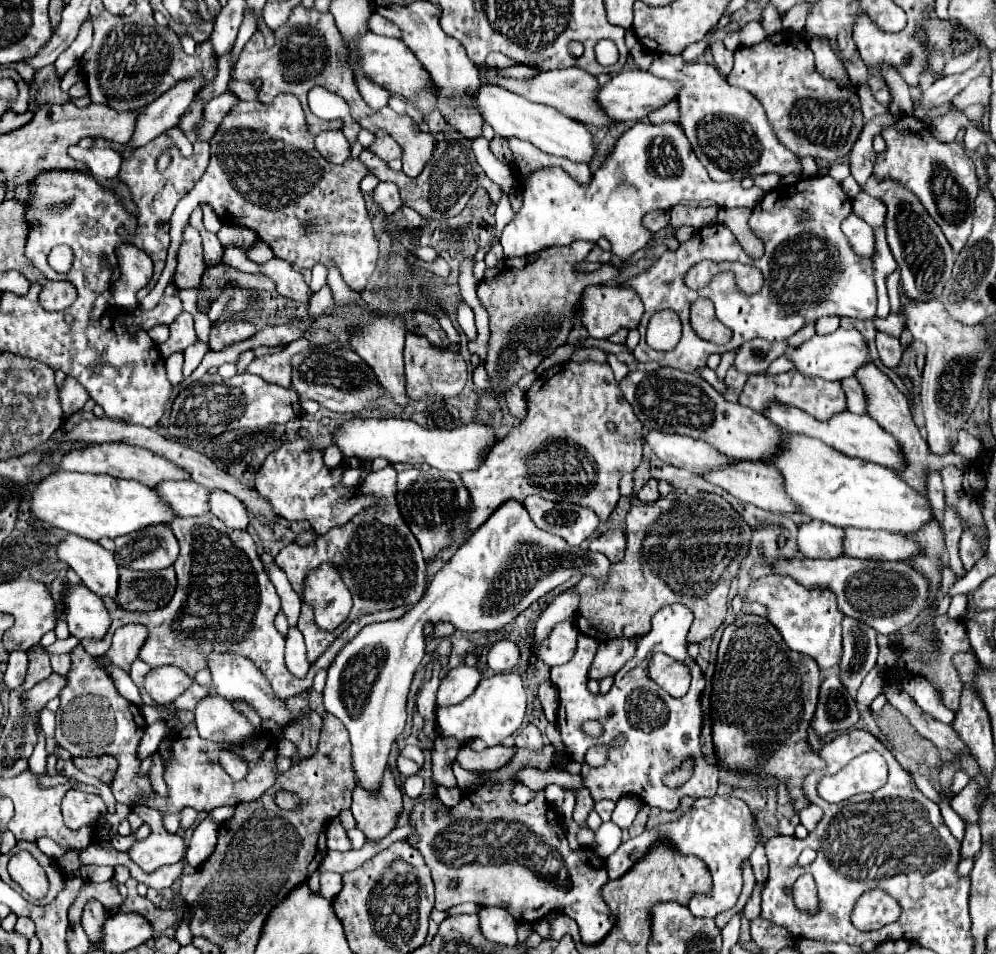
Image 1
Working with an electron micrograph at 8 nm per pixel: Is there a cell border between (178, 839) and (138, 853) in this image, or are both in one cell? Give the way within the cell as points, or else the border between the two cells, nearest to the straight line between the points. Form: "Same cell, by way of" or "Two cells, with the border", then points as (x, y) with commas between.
Same cell, by way of (165, 842)

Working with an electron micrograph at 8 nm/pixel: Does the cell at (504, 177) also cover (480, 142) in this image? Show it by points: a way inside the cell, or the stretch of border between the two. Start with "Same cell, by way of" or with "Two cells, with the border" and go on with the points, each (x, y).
Same cell, by way of (500, 172)

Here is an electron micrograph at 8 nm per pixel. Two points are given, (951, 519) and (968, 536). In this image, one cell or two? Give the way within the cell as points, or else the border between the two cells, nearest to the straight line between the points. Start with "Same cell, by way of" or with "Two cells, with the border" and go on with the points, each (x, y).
Two cells, with the border (964, 528), (959, 541), (959, 557), (961, 558), (962, 564), (964, 565), (965, 571), (967, 573)

